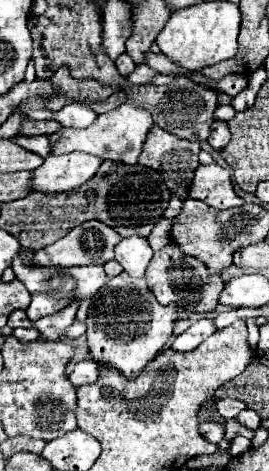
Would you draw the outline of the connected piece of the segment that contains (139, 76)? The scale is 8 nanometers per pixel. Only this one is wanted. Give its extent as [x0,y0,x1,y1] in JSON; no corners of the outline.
[126,64,158,86]

